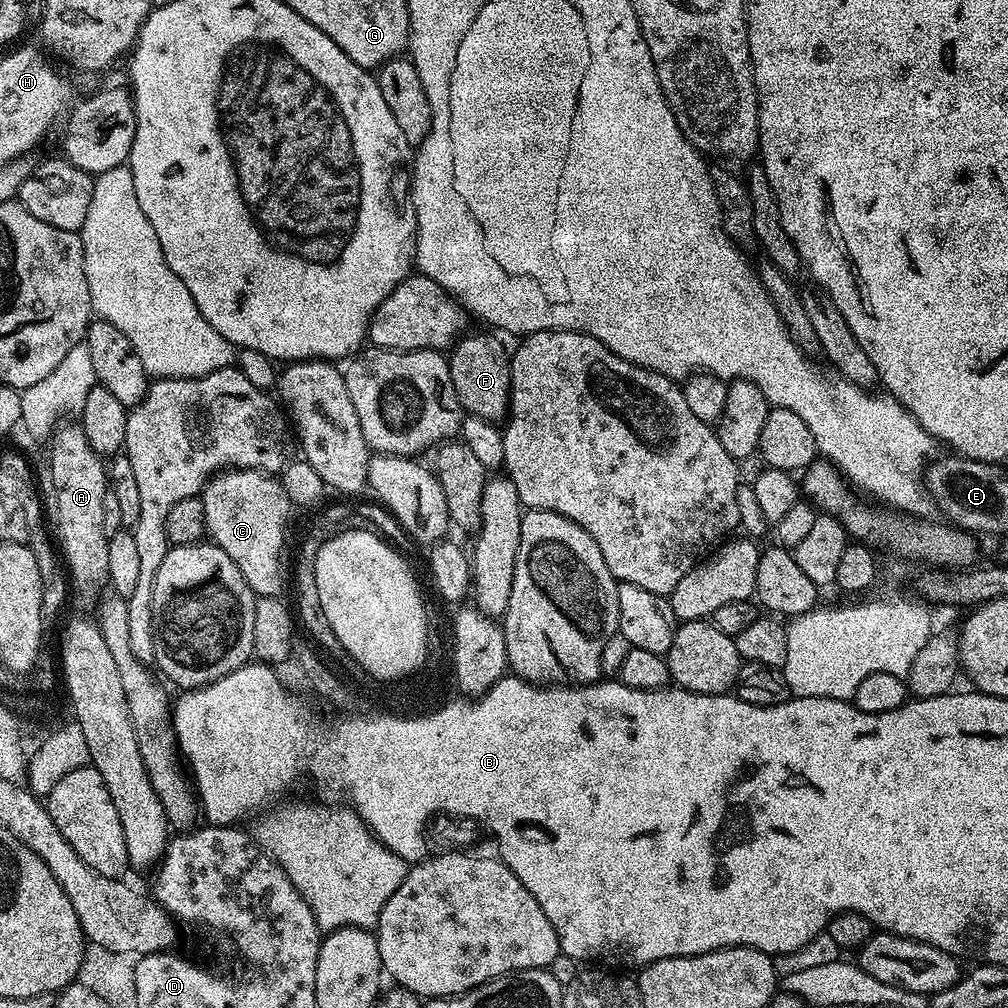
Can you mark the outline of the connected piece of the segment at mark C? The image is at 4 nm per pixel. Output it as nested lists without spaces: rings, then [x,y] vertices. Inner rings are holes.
[[[234,468],[217,472],[202,493],[204,501],[204,526],[211,543],[218,545],[242,570],[242,578],[257,596],[280,596],[284,588],[284,576],[280,573],[280,555],[284,552],[284,527],[288,524],[290,501],[284,493],[283,483],[275,475],[255,472],[252,468]]]

